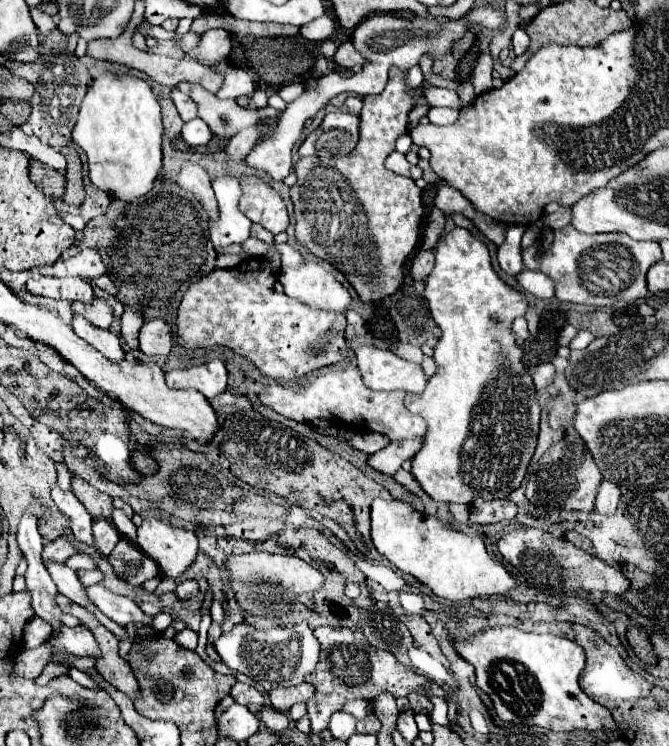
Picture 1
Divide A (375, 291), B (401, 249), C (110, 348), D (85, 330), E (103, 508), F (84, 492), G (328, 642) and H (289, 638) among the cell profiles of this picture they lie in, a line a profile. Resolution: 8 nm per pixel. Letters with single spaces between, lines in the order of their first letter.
A B
C D
E F
G
H

